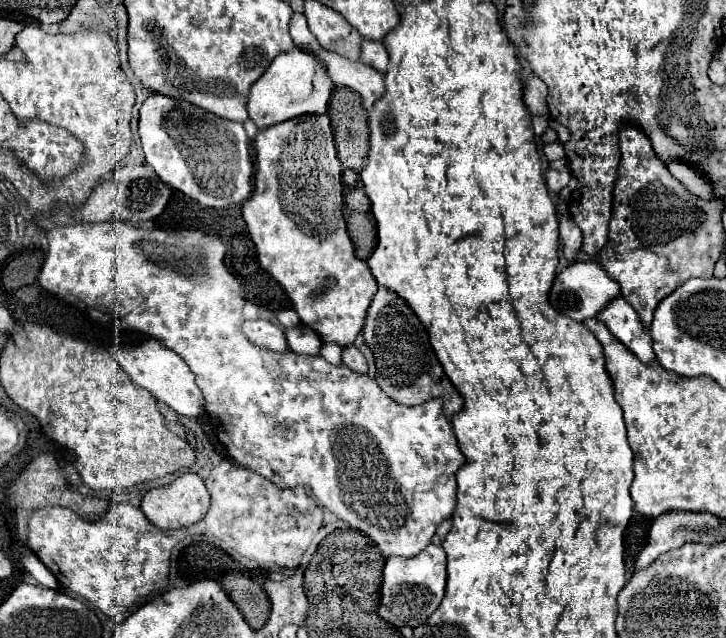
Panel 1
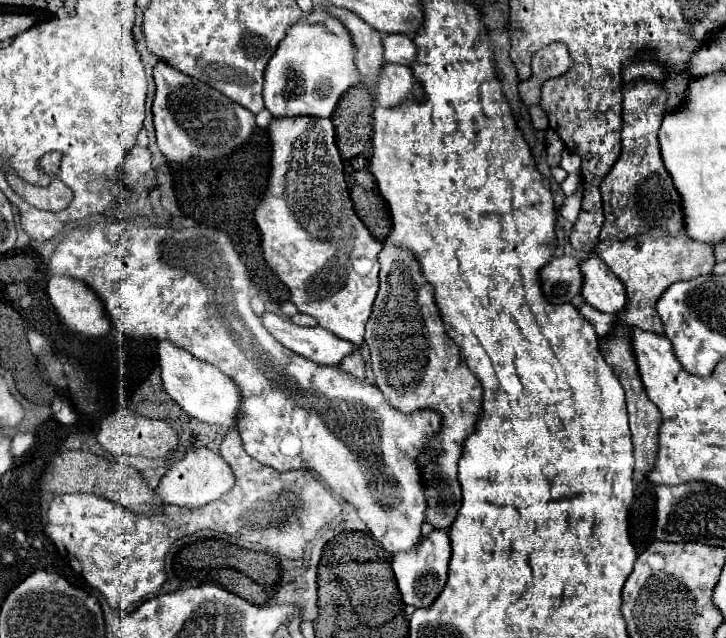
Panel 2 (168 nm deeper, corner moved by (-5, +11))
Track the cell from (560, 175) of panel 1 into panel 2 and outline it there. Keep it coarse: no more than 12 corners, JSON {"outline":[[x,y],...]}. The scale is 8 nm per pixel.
{"outline":[[548,130],[548,164],[560,166],[564,150],[560,136]]}

